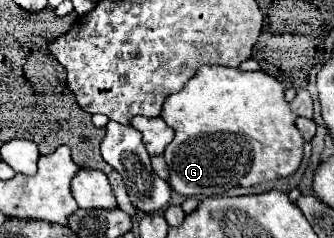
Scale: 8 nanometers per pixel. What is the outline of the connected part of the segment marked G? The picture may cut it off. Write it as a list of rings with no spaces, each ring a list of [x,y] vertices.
[[[201,66],[179,92],[165,98],[165,106],[161,110],[161,118],[175,130],[173,142],[163,152],[169,166],[171,188],[185,198],[211,198],[223,196],[227,190],[237,186],[249,188],[293,174],[303,158],[303,138],[295,126],[297,116],[289,110],[283,92],[283,84],[263,70],[241,72],[239,68],[227,66]]]

